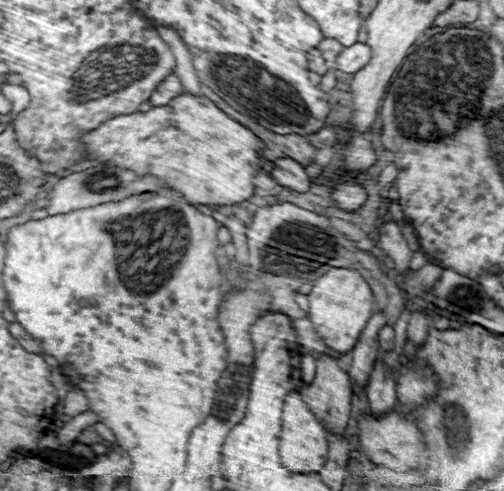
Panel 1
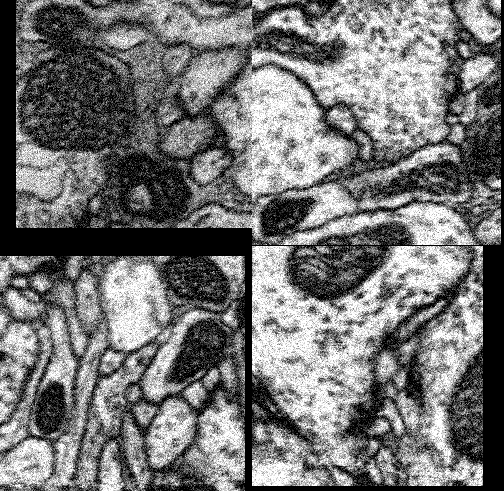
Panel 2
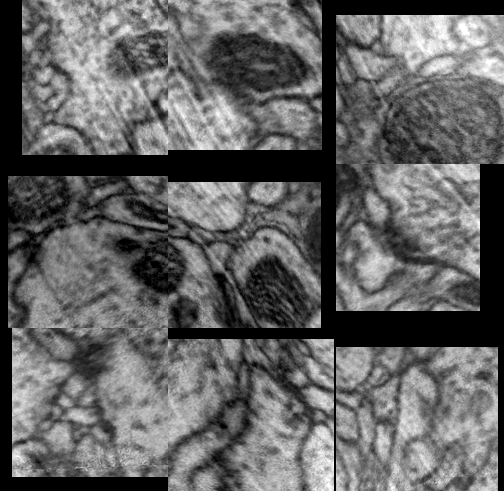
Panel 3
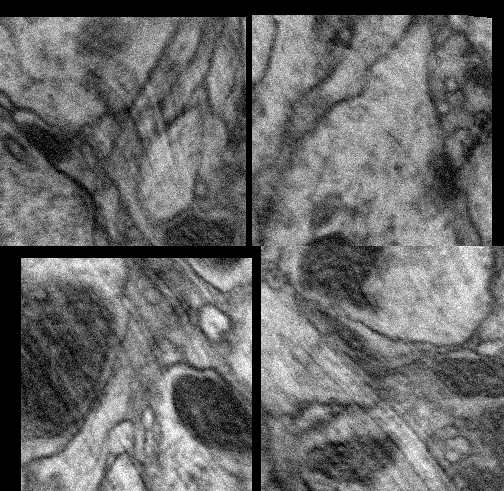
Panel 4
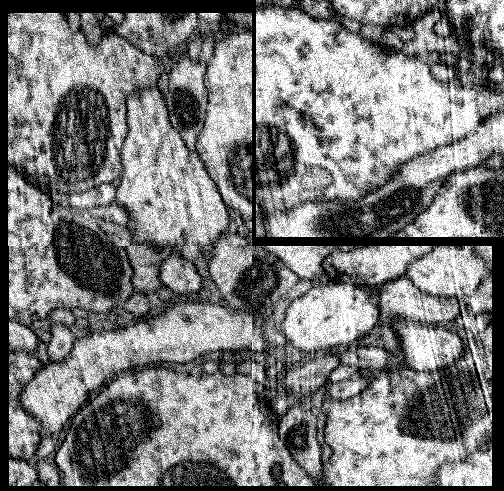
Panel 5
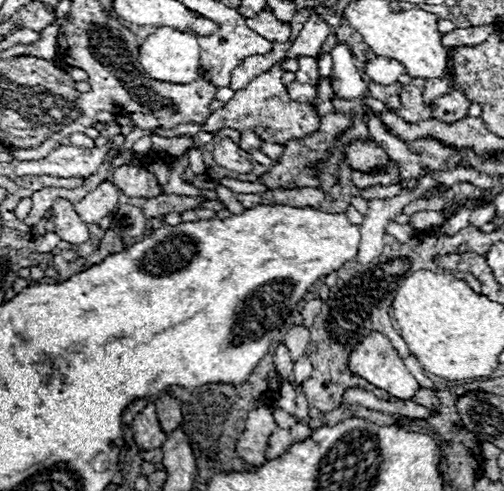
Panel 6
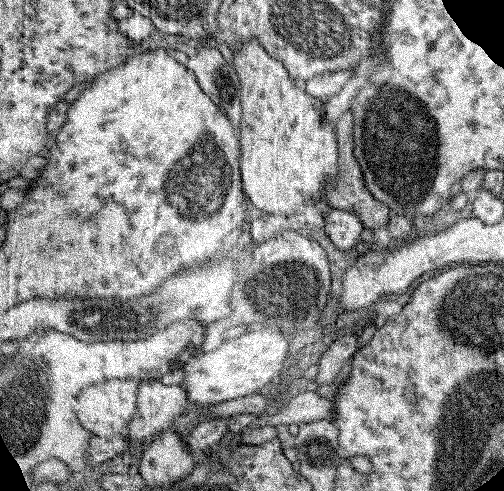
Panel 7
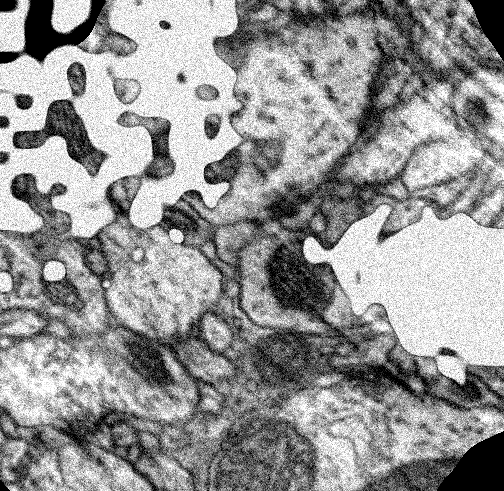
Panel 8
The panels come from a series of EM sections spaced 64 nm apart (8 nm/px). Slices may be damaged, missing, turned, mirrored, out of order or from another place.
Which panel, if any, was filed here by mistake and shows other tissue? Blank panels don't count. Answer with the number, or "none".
6

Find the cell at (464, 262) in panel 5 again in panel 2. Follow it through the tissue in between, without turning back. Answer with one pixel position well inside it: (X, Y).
(171, 431)

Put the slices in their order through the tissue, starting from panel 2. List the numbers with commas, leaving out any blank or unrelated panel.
2, 8, 3, 4, 1, 7, 5

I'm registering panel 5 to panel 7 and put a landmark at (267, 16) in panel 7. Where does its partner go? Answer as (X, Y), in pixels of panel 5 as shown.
(105, 97)

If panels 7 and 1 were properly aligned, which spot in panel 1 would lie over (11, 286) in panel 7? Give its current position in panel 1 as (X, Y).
(168, 448)

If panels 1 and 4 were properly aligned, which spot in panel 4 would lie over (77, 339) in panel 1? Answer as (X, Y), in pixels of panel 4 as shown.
(425, 224)

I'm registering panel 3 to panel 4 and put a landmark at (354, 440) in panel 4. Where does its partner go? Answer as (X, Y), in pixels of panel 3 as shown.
(139, 74)

